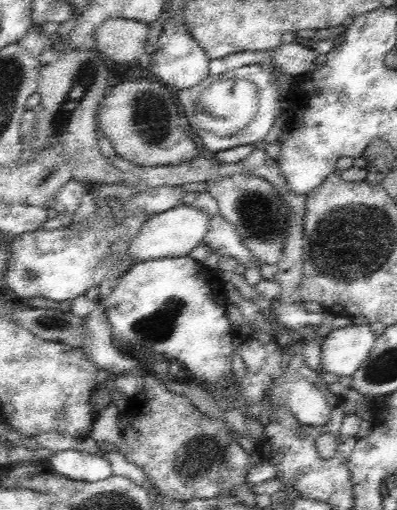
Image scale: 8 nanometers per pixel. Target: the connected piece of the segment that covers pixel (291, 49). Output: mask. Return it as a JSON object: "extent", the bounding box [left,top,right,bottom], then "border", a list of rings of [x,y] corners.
{"extent":[270,42,322,79],"border":[[[281,42],[277,47],[270,49],[271,61],[287,75],[295,79],[301,74],[310,73],[320,64],[322,57],[317,55],[311,47],[305,47],[298,42]]]}

